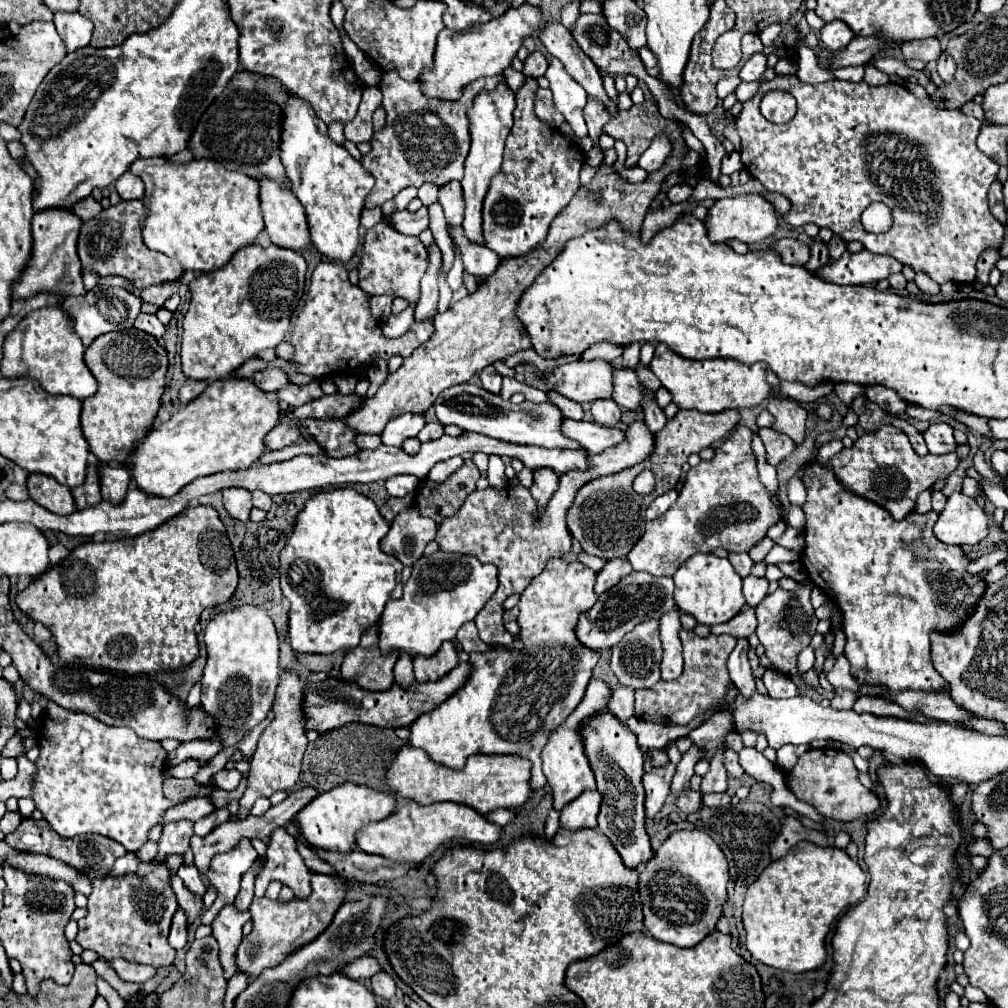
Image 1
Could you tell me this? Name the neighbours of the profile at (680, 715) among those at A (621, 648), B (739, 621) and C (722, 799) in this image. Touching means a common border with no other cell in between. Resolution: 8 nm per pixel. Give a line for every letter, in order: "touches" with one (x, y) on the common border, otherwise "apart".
A: touches (648, 687)
B: touches (726, 634)
C: apart

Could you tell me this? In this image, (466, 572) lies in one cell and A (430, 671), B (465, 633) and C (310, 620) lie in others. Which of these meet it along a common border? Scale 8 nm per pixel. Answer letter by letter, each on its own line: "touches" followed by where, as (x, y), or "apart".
A: touches (430, 655)
B: touches (464, 623)
C: touches (382, 611)

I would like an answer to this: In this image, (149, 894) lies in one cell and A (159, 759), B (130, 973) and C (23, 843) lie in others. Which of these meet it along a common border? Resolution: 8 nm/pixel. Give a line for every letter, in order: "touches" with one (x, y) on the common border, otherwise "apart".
A: apart
B: touches (134, 962)
C: touches (99, 878)

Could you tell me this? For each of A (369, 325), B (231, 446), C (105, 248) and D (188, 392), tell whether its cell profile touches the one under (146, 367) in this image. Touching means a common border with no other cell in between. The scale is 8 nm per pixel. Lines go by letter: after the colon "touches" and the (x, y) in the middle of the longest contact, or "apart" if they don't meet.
A: apart
B: touches (137, 442)
C: apart
D: apart

